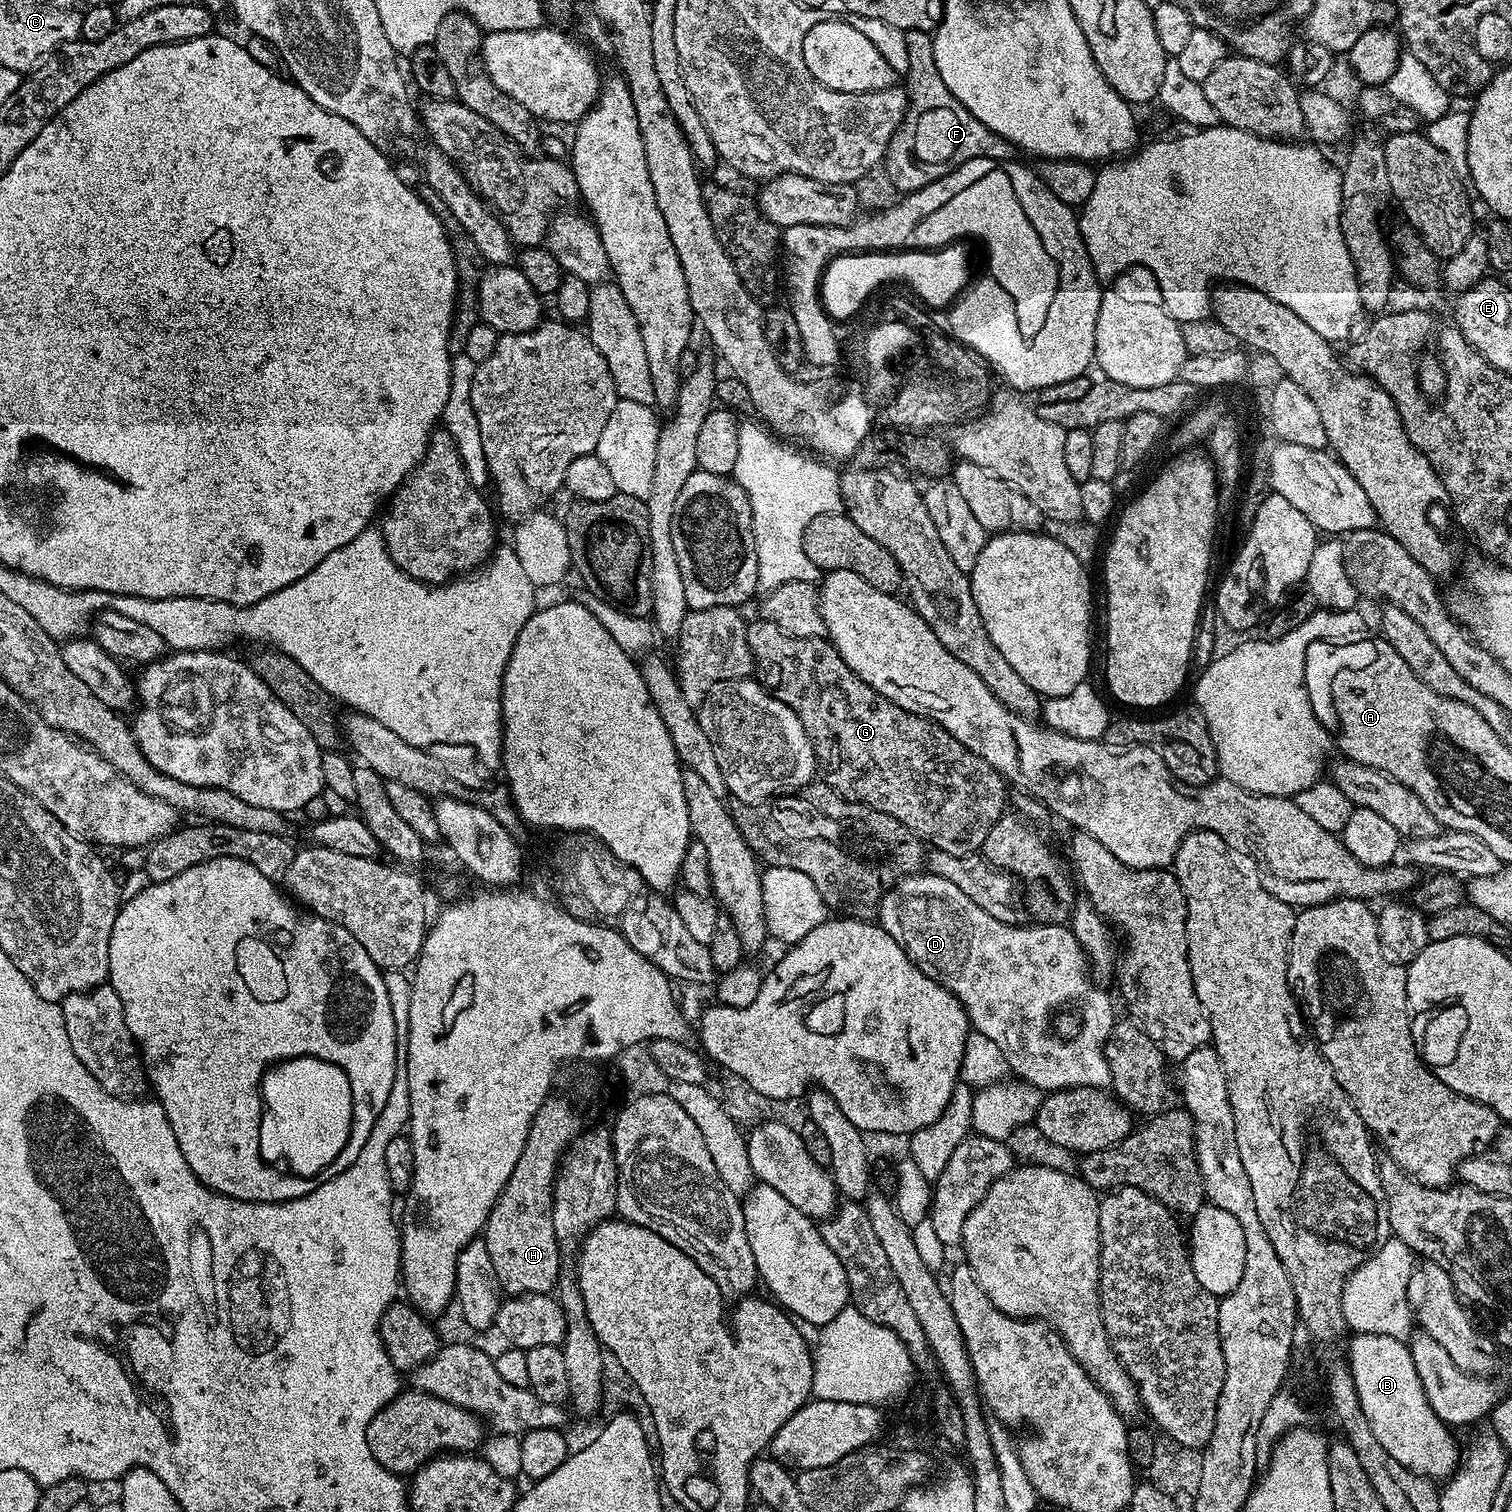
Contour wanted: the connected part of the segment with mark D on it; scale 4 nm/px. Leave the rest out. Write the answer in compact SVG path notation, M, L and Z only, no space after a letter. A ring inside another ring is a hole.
M917 874L915 876L906 876L899 880L897 884L888 891L880 900L880 910L878 913L878 923L890 934L890 938L894 938L894 942L898 942L898 946L902 946L902 950L906 950L906 954L914 961L922 970L922 974L926 974L934 982L941 984L946 990L950 990L950 994L954 994L958 998L958 1002L962 1002L962 1006L968 1012L968 1023L975 1031L986 1034L986 1038L991 1038L994 1042L998 1042L998 1046L1004 1052L1004 1057L1008 1059L1009 1069L1019 1079L1027 1084L1033 1084L1041 1090L1057 1090L1065 1088L1078 1087L1096 1087L1107 1089L1111 1085L1110 1066L1106 1062L1106 1054L1104 1053L1104 1043L1110 1038L1110 1030L1115 1026L1118 1019L1118 1013L1112 1009L1112 1000L1103 992L1100 987L1094 983L1093 977L1090 975L1090 965L1087 956L1084 955L1082 946L1078 942L1078 938L1072 933L1071 927L1064 924L1042 924L1037 923L1036 928L1028 928L1029 926L1017 926L1007 924L1006 922L998 922L998 918L990 918L990 914L986 914L986 910L982 910L982 906L977 904L970 898L966 898L966 894L962 894L962 890L958 890L958 886L954 886L954 882L946 882L946 878L938 878L931 874ZM1063 1004L1080 1004L1080 1033L1073 1040L1059 1040L1052 1033L1052 1016L1051 1012L1055 1008L1060 1008Z

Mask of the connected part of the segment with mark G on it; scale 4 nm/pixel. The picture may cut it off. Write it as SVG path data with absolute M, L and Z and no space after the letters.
M753 620L748 624L748 645L752 651L755 679L765 685L778 702L790 706L790 710L798 714L816 752L823 783L829 784L852 804L867 804L882 814L890 814L890 818L898 818L898 822L905 824L921 841L932 843L931 847L937 852L977 855L984 847L986 834L994 830L994 822L1006 812L1006 784L998 770L978 758L978 754L966 750L966 746L942 725L902 710L866 686L827 639L798 638L786 634L774 622Z

